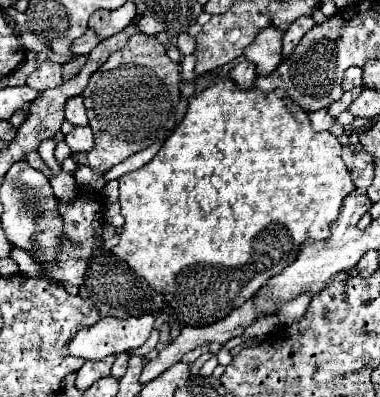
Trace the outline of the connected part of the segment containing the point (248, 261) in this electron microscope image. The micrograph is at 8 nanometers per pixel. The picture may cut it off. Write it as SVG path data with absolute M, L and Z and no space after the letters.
M223 78L217 84L211 84L209 88L189 98L189 106L181 122L149 164L135 172L127 172L119 178L119 204L125 224L121 226L121 240L113 248L113 254L125 260L139 276L143 276L157 292L163 294L171 308L173 318L181 326L213 324L215 320L225 318L229 312L247 302L271 276L279 274L287 264L291 264L299 252L299 246L305 240L323 240L329 236L329 226L333 220L337 220L343 198L353 190L351 170L345 166L341 152L343 146L331 132L315 132L311 128L309 114L305 110L295 106L293 114L293 108L287 106L283 90L273 90L269 94L263 94L257 86L241 90L231 78Z

